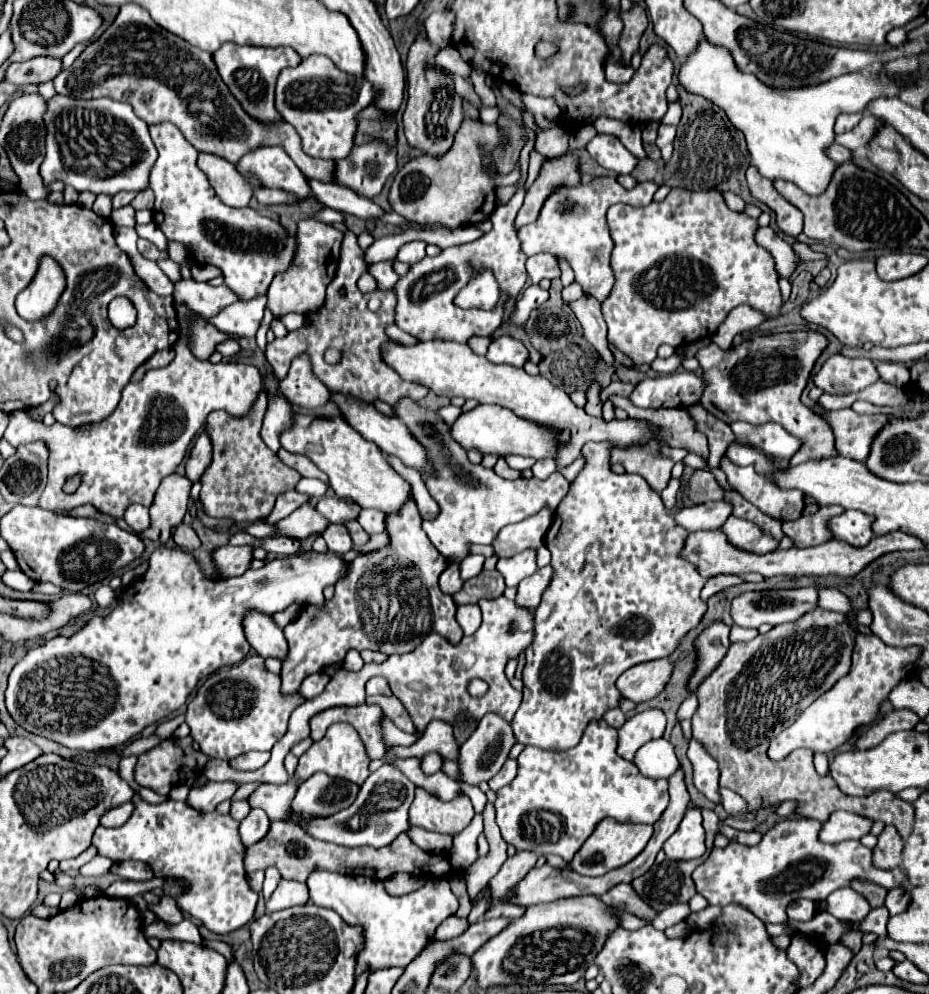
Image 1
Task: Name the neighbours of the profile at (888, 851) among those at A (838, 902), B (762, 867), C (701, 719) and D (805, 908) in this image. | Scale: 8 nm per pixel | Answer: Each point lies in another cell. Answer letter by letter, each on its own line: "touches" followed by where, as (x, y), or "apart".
A: apart
B: touches (880, 867)
C: touches (897, 830)
D: apart

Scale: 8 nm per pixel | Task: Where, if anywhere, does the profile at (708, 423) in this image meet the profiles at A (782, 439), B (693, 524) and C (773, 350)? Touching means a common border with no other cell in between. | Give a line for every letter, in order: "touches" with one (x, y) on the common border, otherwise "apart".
A: touches (732, 432)
B: apart
C: touches (713, 415)

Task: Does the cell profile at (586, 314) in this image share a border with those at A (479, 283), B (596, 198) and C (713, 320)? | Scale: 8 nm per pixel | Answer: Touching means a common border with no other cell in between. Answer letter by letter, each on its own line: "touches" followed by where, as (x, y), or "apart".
A: apart
B: touches (593, 297)
C: touches (604, 321)

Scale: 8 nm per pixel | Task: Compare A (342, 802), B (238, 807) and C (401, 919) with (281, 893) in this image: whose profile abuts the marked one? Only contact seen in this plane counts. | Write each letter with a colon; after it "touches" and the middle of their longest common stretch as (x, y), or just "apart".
A: apart
B: apart
C: touches (308, 890)

